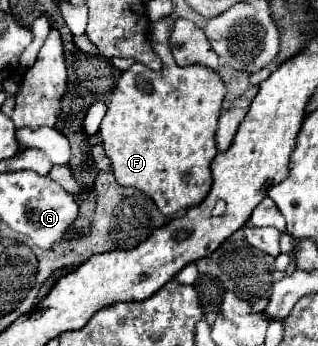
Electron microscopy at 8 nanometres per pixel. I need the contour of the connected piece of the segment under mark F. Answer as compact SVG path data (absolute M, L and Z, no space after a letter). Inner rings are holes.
M172 18L158 20L148 34L164 68L156 74L144 64L134 64L122 72L100 126L104 154L110 158L116 182L144 192L164 216L198 206L210 192L210 162L218 152L214 134L226 96L226 86L216 72L204 66L176 66L168 46L172 24Z

